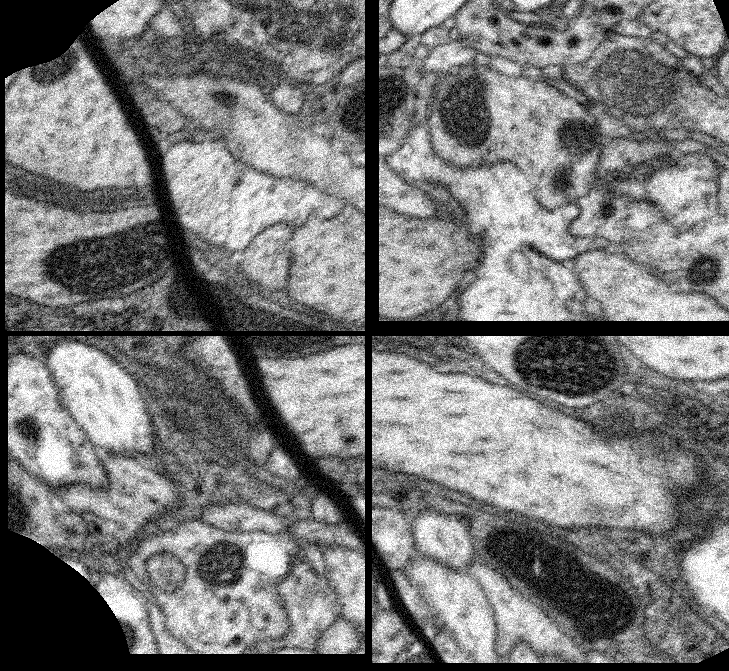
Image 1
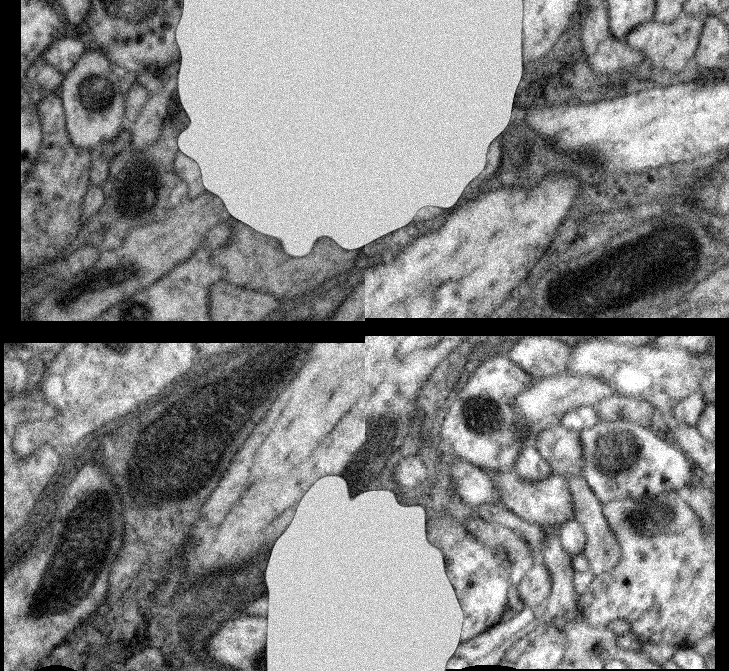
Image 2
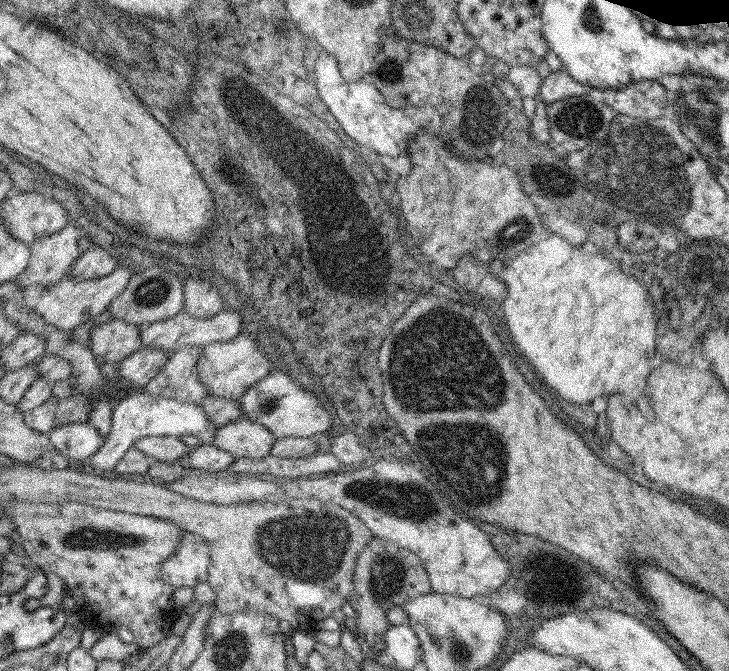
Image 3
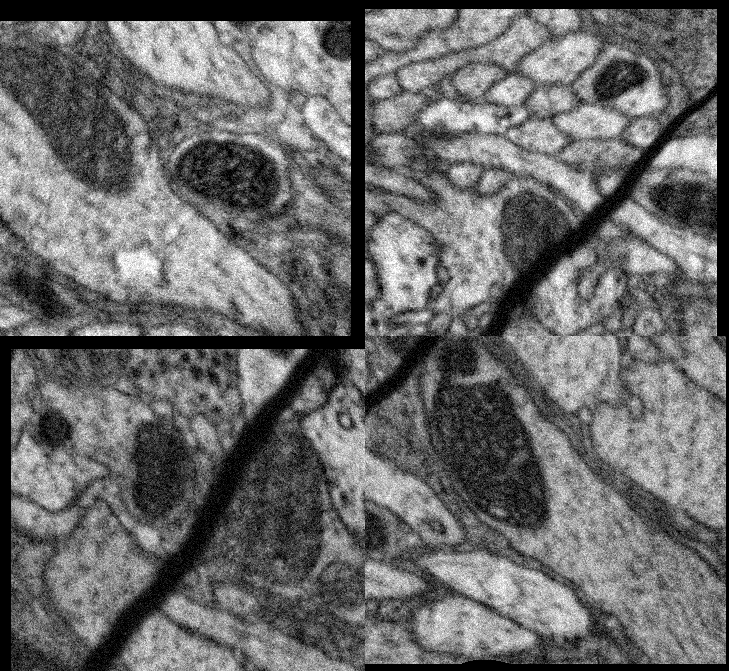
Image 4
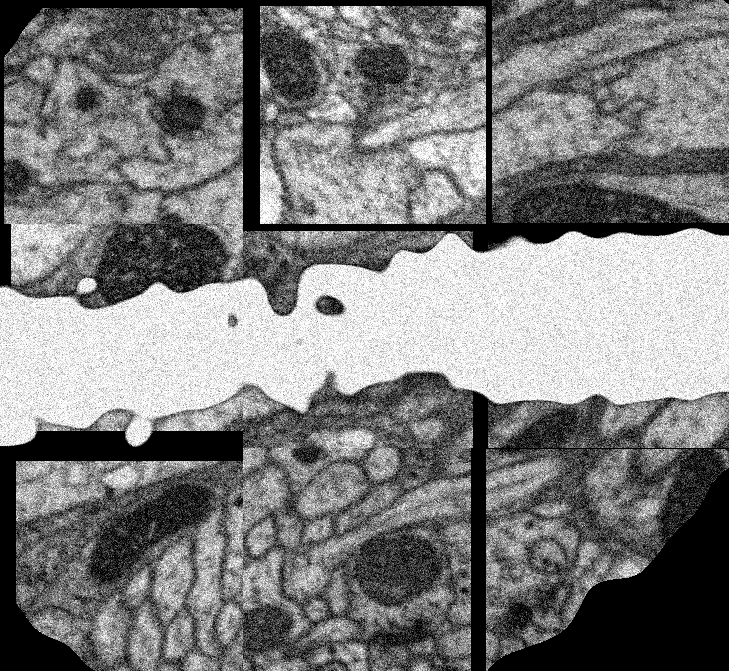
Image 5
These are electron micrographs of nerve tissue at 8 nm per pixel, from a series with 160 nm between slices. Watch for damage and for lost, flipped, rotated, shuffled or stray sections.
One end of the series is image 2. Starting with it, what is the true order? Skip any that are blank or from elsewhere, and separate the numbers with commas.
2, 1, 5, 4, 3

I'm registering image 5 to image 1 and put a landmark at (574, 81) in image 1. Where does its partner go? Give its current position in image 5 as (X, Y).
(188, 29)

